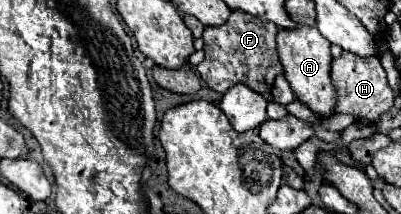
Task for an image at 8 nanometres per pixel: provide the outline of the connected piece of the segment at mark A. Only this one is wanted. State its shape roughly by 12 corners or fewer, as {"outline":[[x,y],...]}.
{"outline":[[316,27],[278,31],[278,57],[298,101],[336,111],[330,41]]}

